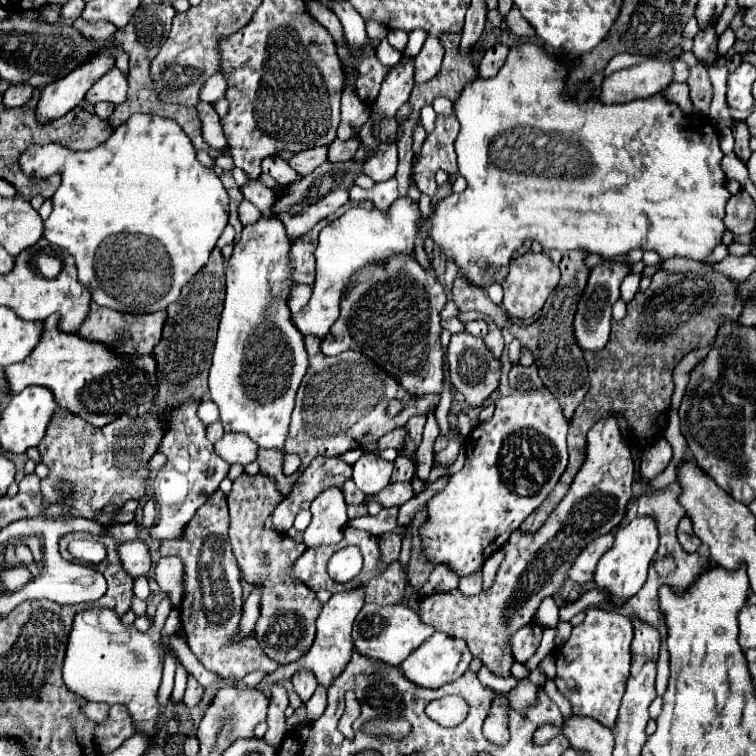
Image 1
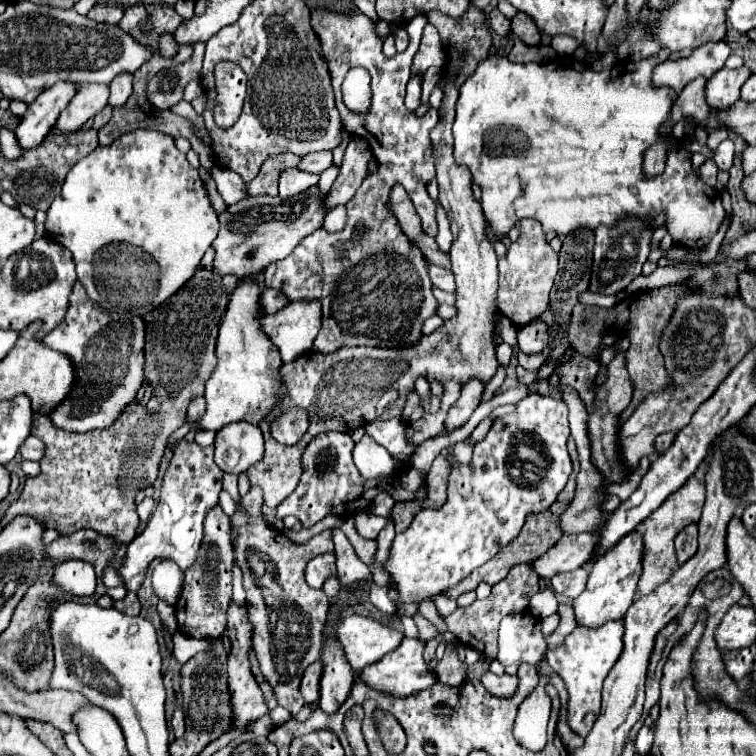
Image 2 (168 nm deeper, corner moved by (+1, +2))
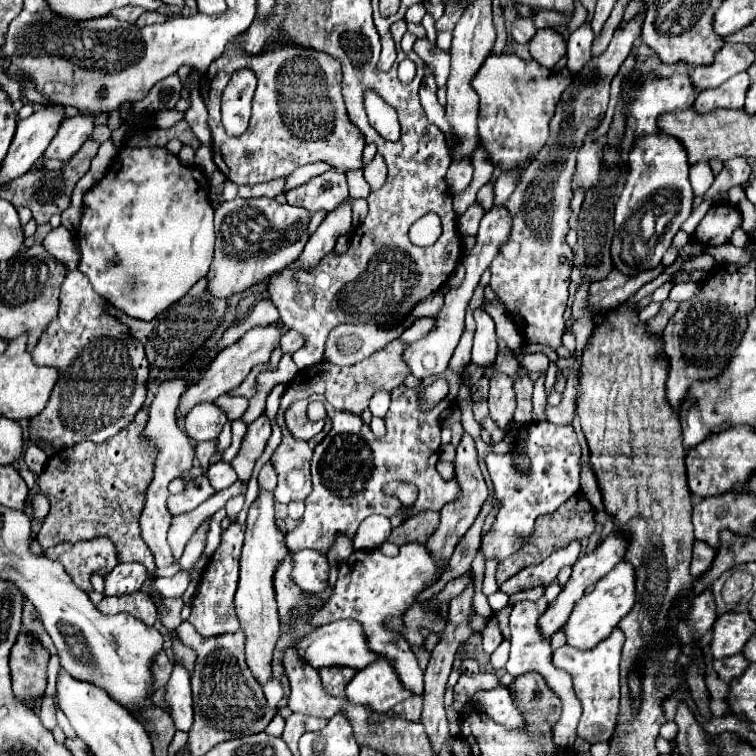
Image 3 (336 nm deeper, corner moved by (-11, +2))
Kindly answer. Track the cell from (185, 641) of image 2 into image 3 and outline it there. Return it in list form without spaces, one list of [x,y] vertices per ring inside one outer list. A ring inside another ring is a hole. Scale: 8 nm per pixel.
[[[176,664],[166,686],[168,704],[172,710],[172,720],[178,730],[188,732],[192,728],[192,690],[190,690],[190,672]]]

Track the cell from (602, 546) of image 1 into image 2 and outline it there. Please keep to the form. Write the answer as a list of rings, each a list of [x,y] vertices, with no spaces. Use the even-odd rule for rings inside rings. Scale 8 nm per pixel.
[[[564,534],[546,554],[532,562],[532,568],[542,580],[550,580],[558,572],[580,568],[592,558],[596,534]]]

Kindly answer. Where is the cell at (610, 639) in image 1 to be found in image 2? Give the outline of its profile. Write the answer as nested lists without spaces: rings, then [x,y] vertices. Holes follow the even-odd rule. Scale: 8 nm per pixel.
[[[620,620],[606,622],[600,628],[576,628],[562,646],[548,650],[546,660],[550,668],[564,680],[568,690],[568,726],[582,738],[592,730],[598,714],[600,714],[600,692],[602,682],[608,676],[612,664],[616,664],[622,648],[624,624]]]

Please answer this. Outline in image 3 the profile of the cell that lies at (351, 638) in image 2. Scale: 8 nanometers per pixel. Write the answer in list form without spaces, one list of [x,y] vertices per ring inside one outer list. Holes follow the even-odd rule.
[[[336,620],[332,624],[324,624],[316,628],[314,632],[302,636],[296,646],[302,650],[302,656],[314,666],[348,666],[348,668],[366,668],[366,664],[372,664],[372,660],[378,660],[380,656],[368,648],[368,640],[364,636],[364,628],[356,620]]]

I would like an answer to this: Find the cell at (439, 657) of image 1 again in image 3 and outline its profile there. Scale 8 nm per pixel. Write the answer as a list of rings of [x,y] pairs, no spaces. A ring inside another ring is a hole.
[[[376,660],[358,670],[346,686],[346,698],[360,706],[370,706],[376,712],[388,712],[396,704],[412,698],[412,692],[400,684],[400,676],[392,670],[388,660]]]

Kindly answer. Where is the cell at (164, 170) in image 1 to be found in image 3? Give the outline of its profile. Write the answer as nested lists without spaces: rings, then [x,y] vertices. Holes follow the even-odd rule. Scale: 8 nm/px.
[[[166,146],[122,148],[102,180],[86,190],[78,226],[78,270],[90,278],[94,290],[116,310],[140,320],[152,320],[180,300],[208,274],[214,252],[214,208],[208,200],[208,180],[198,166],[186,166]]]

